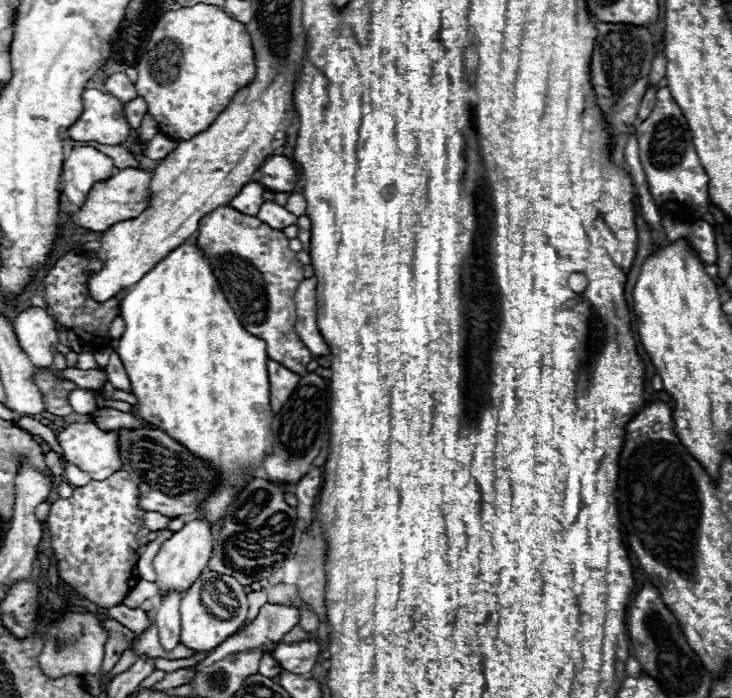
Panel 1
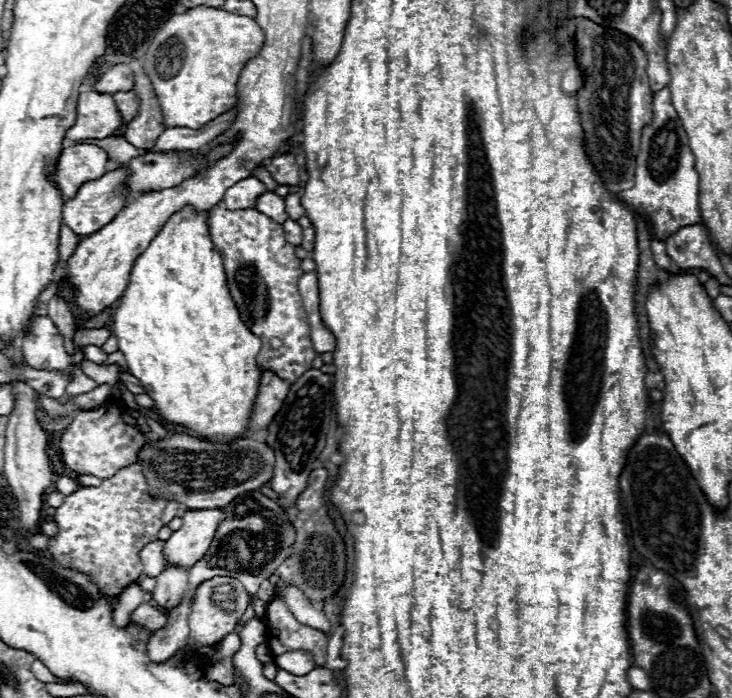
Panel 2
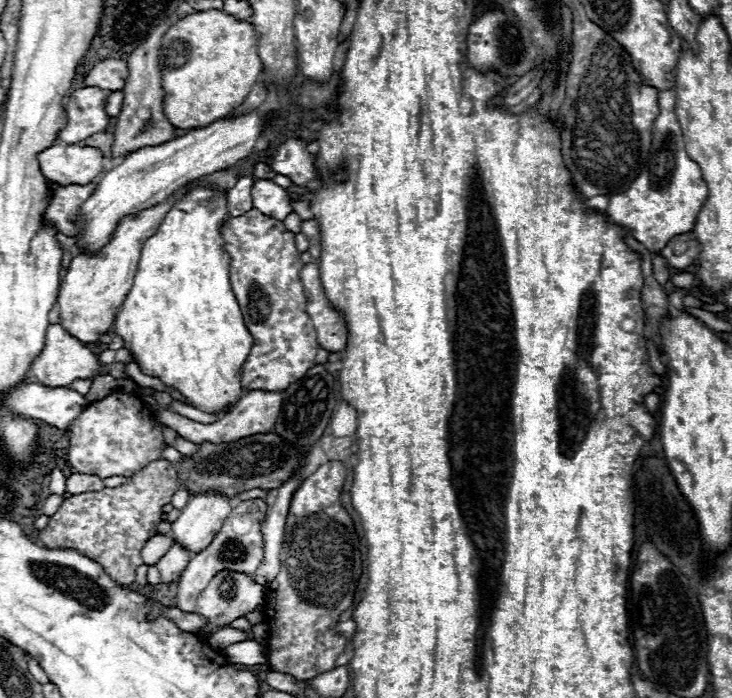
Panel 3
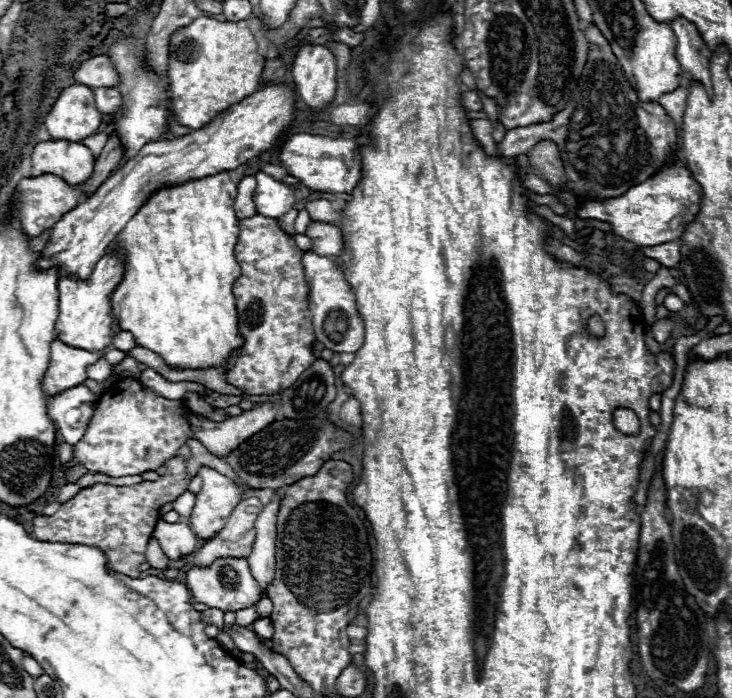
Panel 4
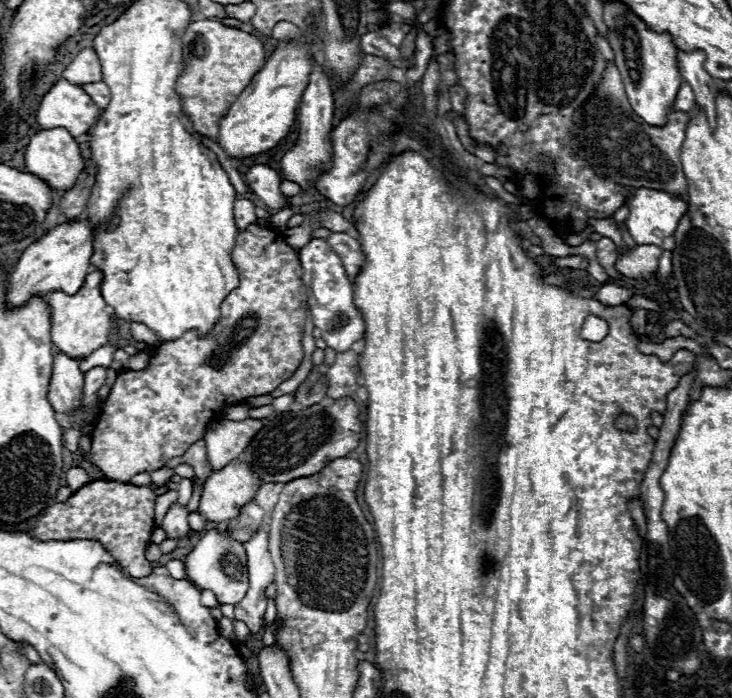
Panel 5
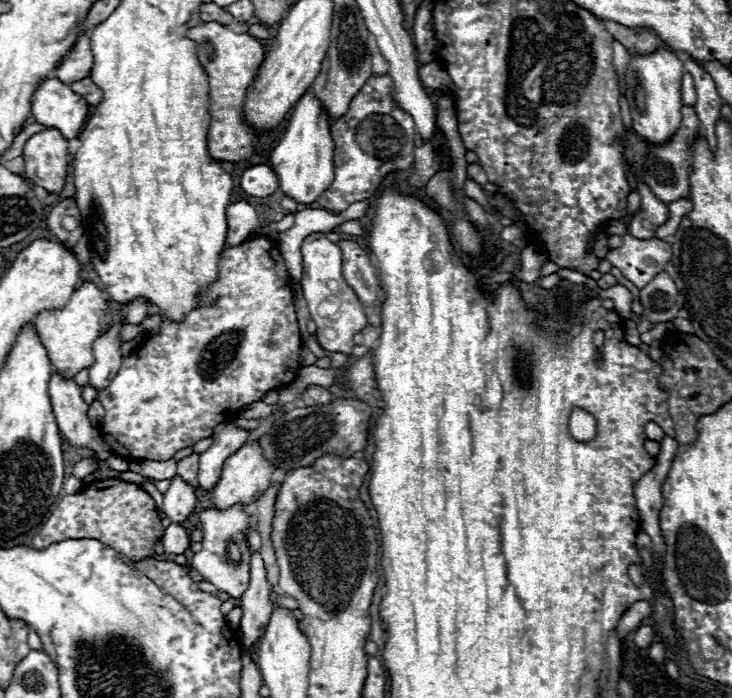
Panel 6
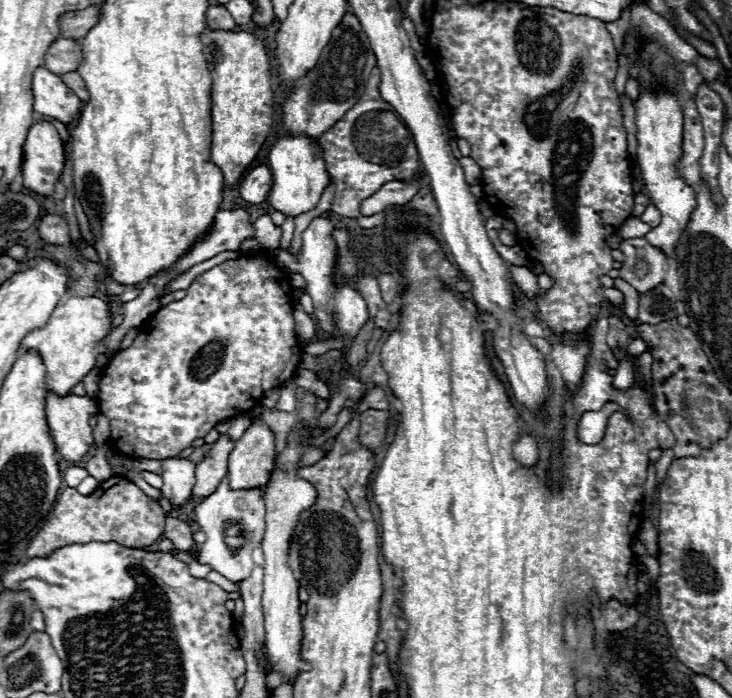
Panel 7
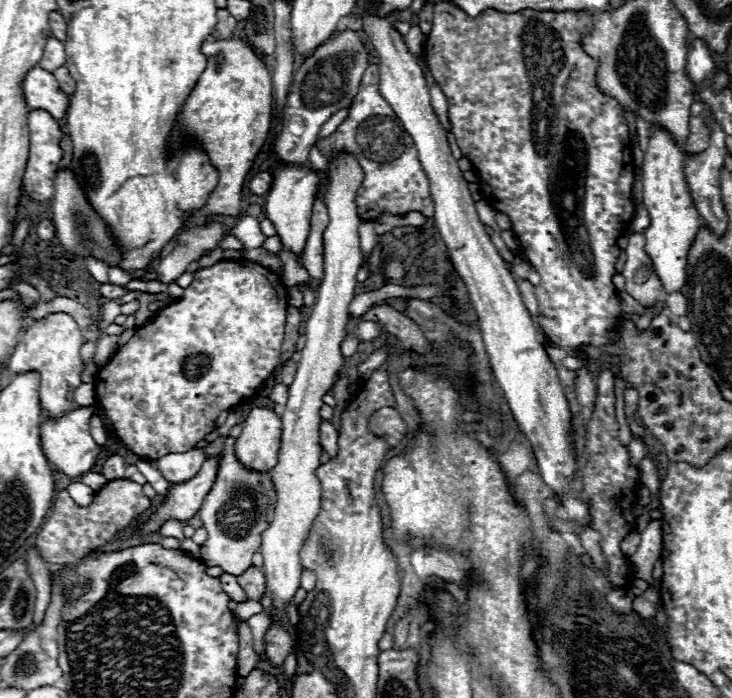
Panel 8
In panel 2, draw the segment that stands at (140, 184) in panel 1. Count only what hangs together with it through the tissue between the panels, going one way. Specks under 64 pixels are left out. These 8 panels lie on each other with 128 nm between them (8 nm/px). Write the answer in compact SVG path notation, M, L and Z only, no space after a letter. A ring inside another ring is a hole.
M118 168L114 172L106 172L98 180L90 180L90 182L82 184L82 188L78 190L78 194L72 200L64 202L64 210L62 210L64 224L68 228L72 228L80 236L90 236L90 234L98 232L102 226L110 224L118 216L118 212L126 206L128 190L124 188L124 184L126 184L128 174L130 172L126 168Z

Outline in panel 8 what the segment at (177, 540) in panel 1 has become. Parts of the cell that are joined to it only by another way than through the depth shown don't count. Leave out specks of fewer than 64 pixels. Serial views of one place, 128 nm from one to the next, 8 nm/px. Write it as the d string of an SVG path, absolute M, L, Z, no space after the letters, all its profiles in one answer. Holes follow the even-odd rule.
M254 408L244 420L244 430L236 438L234 454L242 466L268 472L278 462L282 422L268 408Z

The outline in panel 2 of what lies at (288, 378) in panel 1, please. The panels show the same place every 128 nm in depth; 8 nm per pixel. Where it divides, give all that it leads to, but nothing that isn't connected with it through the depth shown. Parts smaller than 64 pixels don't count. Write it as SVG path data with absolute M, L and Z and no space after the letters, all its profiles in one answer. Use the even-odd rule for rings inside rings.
M266 370L262 374L258 398L254 402L254 414L250 418L252 432L264 430L274 420L274 414L278 414L278 410L282 408L288 390L290 390L290 382L282 380L276 372Z

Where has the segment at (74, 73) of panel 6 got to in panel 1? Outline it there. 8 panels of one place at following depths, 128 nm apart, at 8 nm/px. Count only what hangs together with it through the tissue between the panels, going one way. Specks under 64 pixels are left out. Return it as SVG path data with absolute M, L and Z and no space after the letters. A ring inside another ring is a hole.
M118 72L118 74L112 74L108 80L106 80L106 90L110 94L114 94L122 104L130 102L136 98L136 88L134 84L128 80L128 76L124 72Z

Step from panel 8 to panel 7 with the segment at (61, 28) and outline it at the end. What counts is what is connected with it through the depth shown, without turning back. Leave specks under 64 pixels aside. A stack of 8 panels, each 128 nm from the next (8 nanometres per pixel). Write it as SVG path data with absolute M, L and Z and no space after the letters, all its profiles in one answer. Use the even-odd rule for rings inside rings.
M88 6L84 10L78 12L70 12L64 14L60 18L60 28L62 28L62 36L86 36L88 30L100 20L100 6ZM96 8L96 10L94 10Z

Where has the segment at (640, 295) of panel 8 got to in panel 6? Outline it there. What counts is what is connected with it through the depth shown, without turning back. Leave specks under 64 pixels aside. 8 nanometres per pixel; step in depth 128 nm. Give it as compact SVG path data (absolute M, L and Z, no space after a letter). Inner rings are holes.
M608 220L602 228L604 232L622 238L622 246L610 250L606 258L634 286L644 288L658 272L666 268L670 260L670 244L658 238L652 240L634 238L622 220Z

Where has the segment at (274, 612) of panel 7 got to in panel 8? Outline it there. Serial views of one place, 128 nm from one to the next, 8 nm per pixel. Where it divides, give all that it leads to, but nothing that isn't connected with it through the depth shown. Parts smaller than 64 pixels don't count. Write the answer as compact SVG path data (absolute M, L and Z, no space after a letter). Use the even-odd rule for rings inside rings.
M340 156L336 162L330 164L330 182L324 186L326 190L326 206L330 214L330 224L324 230L324 278L316 292L316 304L310 310L306 320L306 346L302 350L302 358L298 364L296 378L288 392L286 410L282 414L282 446L278 450L278 464L270 470L270 478L276 488L276 508L274 520L270 522L268 530L262 534L260 552L264 556L264 576L266 576L266 590L272 598L272 608L280 626L294 636L296 630L290 624L284 606L294 598L296 590L300 588L300 558L298 552L306 534L318 516L320 510L320 482L316 478L316 468L320 466L320 406L322 396L334 386L338 372L344 364L344 356L340 352L340 344L346 338L346 324L348 324L348 304L354 298L354 288L358 284L356 272L362 264L360 252L360 218L354 204L354 194L362 184L362 168L358 166L356 158Z

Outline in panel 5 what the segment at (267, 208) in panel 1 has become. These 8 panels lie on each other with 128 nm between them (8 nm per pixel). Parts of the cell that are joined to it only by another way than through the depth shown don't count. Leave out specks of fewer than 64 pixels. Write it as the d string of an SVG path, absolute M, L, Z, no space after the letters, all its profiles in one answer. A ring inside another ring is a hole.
M264 164L252 166L246 172L246 184L248 188L268 206L274 210L282 210L288 206L288 196L280 192L280 174Z

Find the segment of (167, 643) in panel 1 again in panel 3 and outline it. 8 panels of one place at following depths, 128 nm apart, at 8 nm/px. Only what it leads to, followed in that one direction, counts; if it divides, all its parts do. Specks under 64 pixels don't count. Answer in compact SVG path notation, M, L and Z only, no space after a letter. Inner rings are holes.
M174 544L166 556L156 564L156 568L160 570L160 578L164 584L172 584L174 580L178 580L182 576L182 572L186 570L186 564L190 562L192 554L182 550L182 546Z

